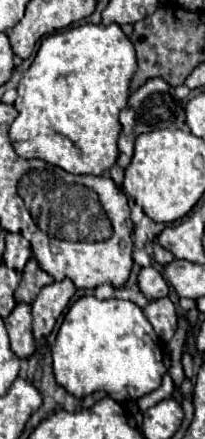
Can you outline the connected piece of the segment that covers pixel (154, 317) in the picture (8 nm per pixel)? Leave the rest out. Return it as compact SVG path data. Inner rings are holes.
M164 297L164 299L156 299L156 301L150 301L146 307L144 307L144 315L146 319L152 323L154 331L158 333L158 337L162 341L170 341L174 331L176 331L176 325L178 325L178 317L176 317L176 309L174 309L174 303Z

